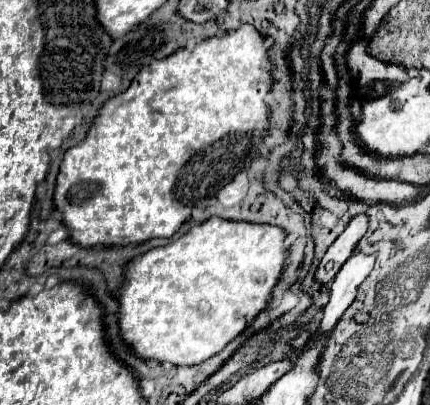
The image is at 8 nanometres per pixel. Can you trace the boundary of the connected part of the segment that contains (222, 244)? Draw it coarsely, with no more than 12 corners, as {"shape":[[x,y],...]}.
{"shape":[[213,216],[127,264],[123,340],[177,366],[271,304],[279,226]]}

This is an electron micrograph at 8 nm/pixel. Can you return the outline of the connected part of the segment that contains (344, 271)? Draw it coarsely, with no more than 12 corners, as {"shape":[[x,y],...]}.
{"shape":[[355,252],[337,272],[317,332],[353,304],[377,252]]}

